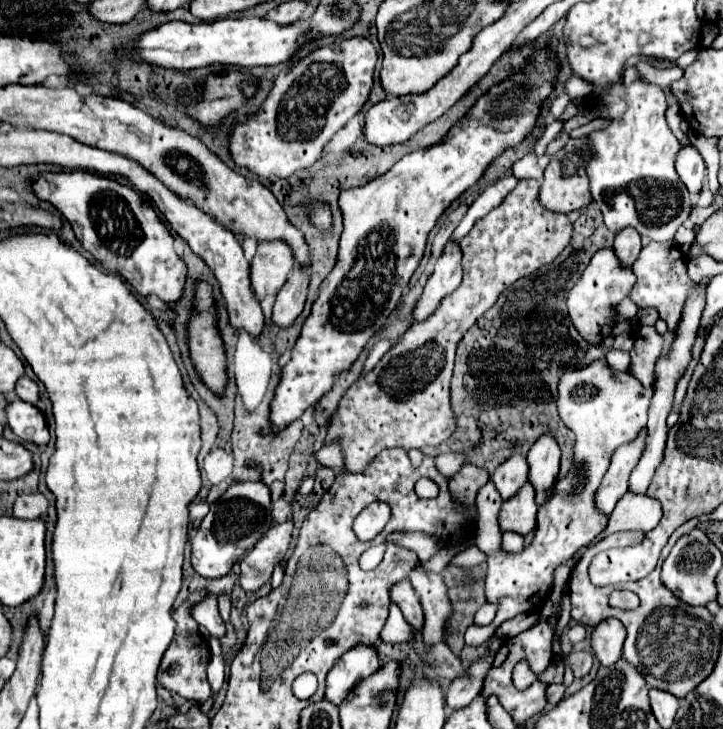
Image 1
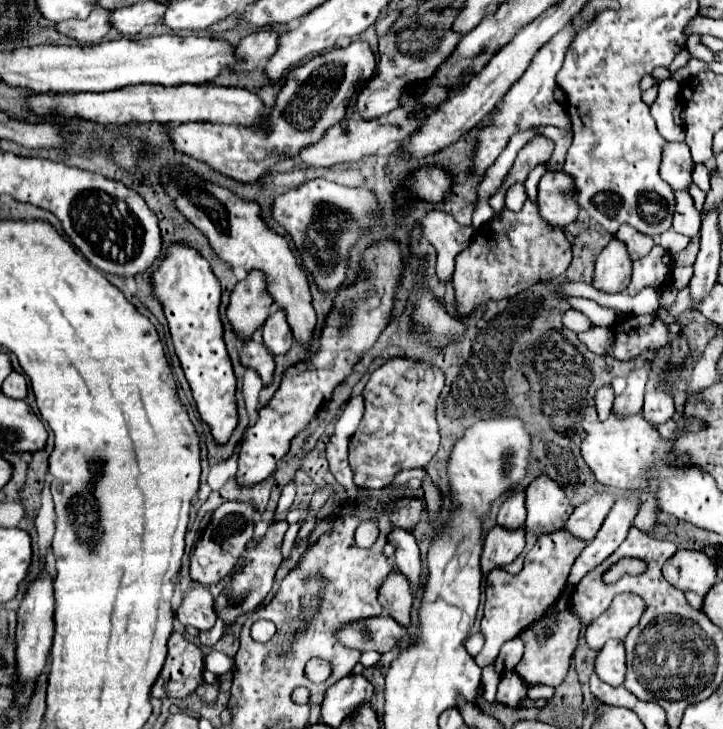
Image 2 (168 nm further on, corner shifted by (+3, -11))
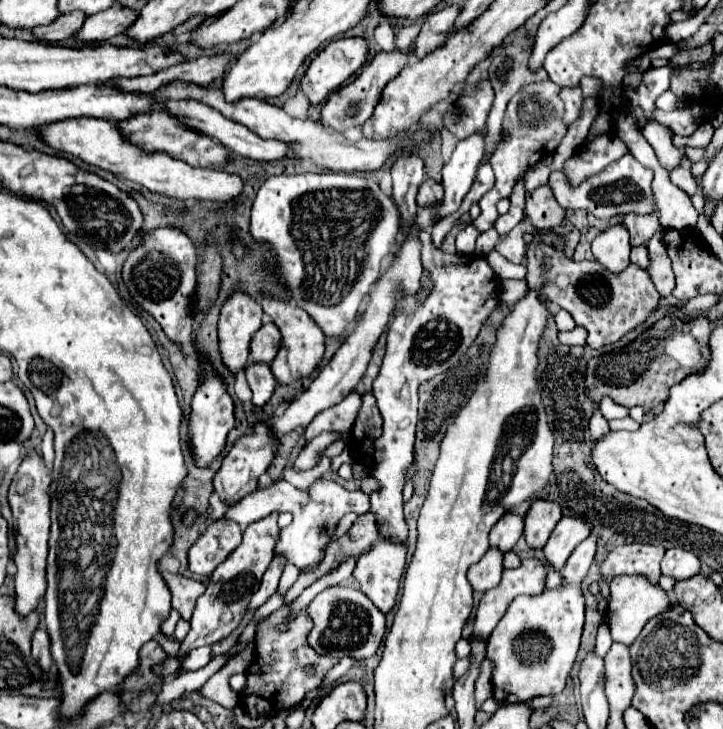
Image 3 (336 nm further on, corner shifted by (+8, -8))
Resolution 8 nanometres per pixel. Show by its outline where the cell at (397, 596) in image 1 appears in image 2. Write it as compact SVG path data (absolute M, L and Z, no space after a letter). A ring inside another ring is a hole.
M391 570L387 574L387 580L383 580L379 586L379 602L391 618L395 618L401 626L407 626L413 604L407 576L399 570Z

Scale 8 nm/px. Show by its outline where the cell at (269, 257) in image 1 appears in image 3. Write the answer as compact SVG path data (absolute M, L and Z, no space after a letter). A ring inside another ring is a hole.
M234 291L220 309L218 339L220 353L226 367L236 373L248 365L250 339L262 325L262 307L258 301L244 293Z

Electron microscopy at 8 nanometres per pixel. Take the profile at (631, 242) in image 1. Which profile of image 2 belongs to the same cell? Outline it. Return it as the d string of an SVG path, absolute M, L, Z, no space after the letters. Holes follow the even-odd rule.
M623 224L615 236L627 244L627 250L629 250L631 260L639 260L639 258L647 256L649 250L655 246L655 242L653 242L651 236L637 232L637 230L635 230L633 226L629 226L629 224Z

